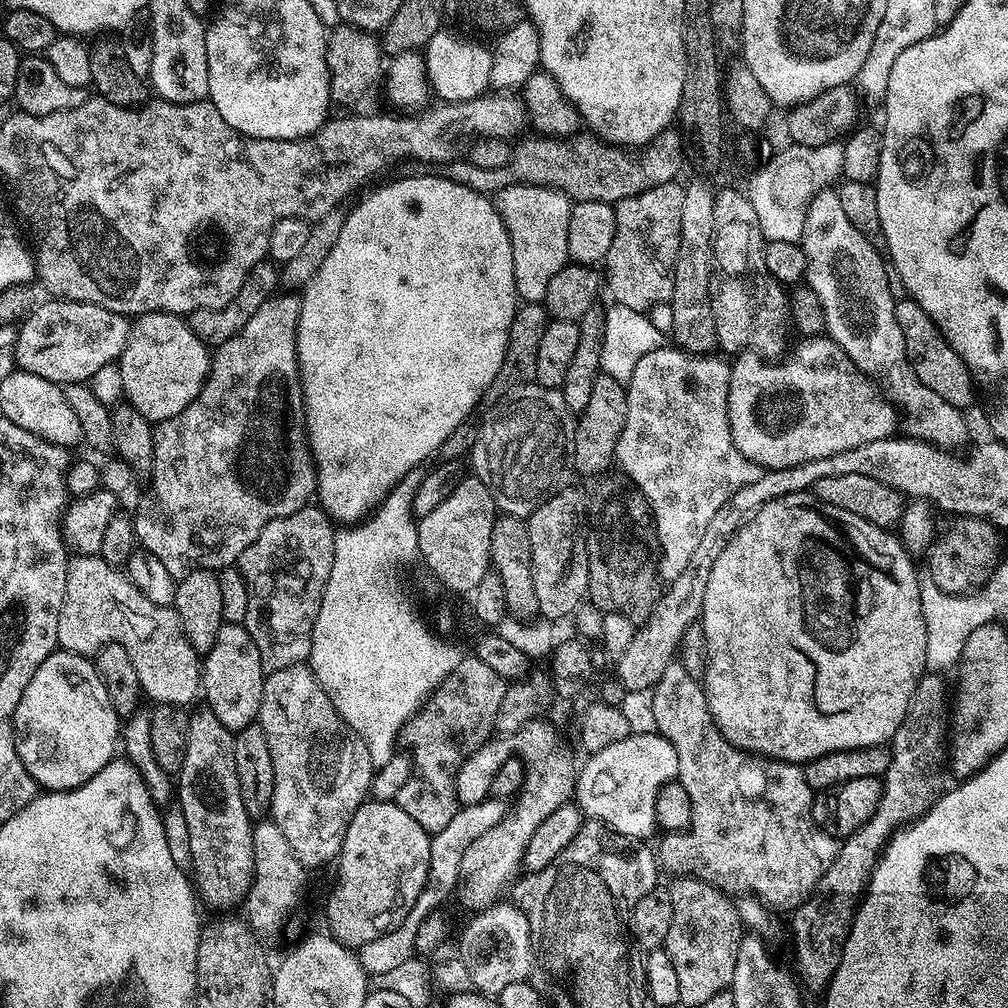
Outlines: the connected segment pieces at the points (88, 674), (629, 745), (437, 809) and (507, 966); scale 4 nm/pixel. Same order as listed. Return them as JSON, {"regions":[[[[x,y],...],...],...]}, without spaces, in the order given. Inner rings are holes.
{"regions":[[[[63,650],[51,652],[42,666],[34,670],[34,678],[26,682],[26,690],[22,690],[22,698],[10,717],[10,723],[16,733],[18,758],[22,758],[26,770],[41,789],[54,792],[67,792],[69,788],[81,788],[90,782],[90,778],[94,778],[94,774],[117,755],[118,741],[122,736],[121,717],[117,716],[110,702],[104,677],[98,674],[95,663],[89,657]]],[[[655,732],[652,733],[638,733],[631,736],[627,736],[624,740],[619,740],[614,742],[610,746],[606,746],[602,750],[591,753],[587,757],[588,761],[583,761],[582,767],[579,769],[578,775],[576,777],[576,790],[574,793],[575,803],[578,805],[581,813],[585,817],[591,818],[593,820],[603,820],[609,828],[615,830],[615,832],[620,832],[624,836],[635,836],[637,838],[648,838],[648,835],[652,831],[657,831],[658,825],[656,822],[656,815],[654,814],[654,802],[658,798],[658,790],[663,784],[675,781],[679,774],[678,770],[678,754],[674,750],[674,746],[670,746],[670,742],[665,738],[665,736],[659,735]]],[[[474,654],[469,655],[469,660],[468,657],[462,658],[458,666],[454,666],[449,676],[424,701],[424,707],[404,725],[403,735],[406,740],[408,736],[409,742],[412,743],[412,777],[406,782],[406,786],[398,791],[394,802],[402,806],[402,810],[406,810],[406,814],[410,814],[410,818],[414,818],[414,822],[418,822],[418,826],[422,826],[422,830],[429,834],[443,830],[462,806],[456,799],[456,772],[470,754],[474,754],[482,745],[493,739],[498,706],[502,702],[505,687],[506,682],[498,674],[494,674],[494,670],[486,666],[486,662],[482,662]]],[[[497,902],[489,908],[477,911],[473,916],[476,917],[465,926],[464,933],[458,940],[460,956],[465,960],[466,968],[469,970],[472,988],[496,998],[502,990],[506,990],[506,986],[510,986],[510,982],[529,979],[528,971],[531,970],[532,964],[534,968],[530,926],[526,922],[526,914],[522,914],[522,910],[511,902]]]]}

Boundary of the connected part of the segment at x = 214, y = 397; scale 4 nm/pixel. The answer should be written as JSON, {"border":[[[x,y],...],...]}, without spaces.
{"border":[[[274,294],[262,306],[258,306],[258,314],[230,338],[230,342],[221,344],[215,349],[212,356],[212,366],[208,369],[208,379],[200,387],[200,392],[182,410],[182,414],[174,414],[174,418],[166,418],[155,425],[152,433],[152,445],[154,446],[154,458],[152,459],[152,490],[156,494],[156,500],[164,511],[164,521],[157,528],[152,528],[152,520],[148,516],[136,516],[136,538],[141,548],[147,548],[149,552],[158,554],[162,562],[173,570],[180,570],[185,567],[184,559],[189,556],[193,565],[201,568],[219,570],[221,568],[233,567],[239,561],[242,550],[262,534],[262,530],[274,518],[294,514],[298,510],[309,507],[316,490],[316,466],[312,462],[312,451],[308,448],[306,429],[304,426],[304,391],[300,385],[300,367],[296,357],[296,323],[300,317],[300,296],[296,294]]]}

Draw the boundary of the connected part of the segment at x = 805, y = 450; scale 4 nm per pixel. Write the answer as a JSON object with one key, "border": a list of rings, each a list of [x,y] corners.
{"border":[[[821,334],[801,339],[799,342],[801,344],[793,350],[792,357],[785,364],[767,364],[756,353],[756,350],[745,350],[731,361],[732,377],[728,387],[728,421],[730,422],[732,441],[734,446],[738,446],[738,450],[743,456],[750,458],[764,470],[798,466],[802,462],[814,462],[818,458],[830,458],[830,454],[842,454],[842,450],[854,450],[854,446],[862,446],[862,442],[885,440],[887,436],[893,435],[896,430],[894,429],[895,426],[896,428],[898,426],[897,409],[884,399],[883,395],[878,391],[877,385],[869,380],[863,372],[860,372],[858,366],[854,366],[854,362],[842,350],[842,346],[836,344],[835,340]]]}

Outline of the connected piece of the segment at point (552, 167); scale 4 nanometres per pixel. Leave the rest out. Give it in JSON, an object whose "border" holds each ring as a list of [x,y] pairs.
{"border":[[[676,130],[655,136],[651,144],[643,149],[644,157],[641,160],[627,156],[623,147],[613,146],[595,134],[584,135],[558,140],[536,134],[531,137],[533,140],[524,140],[518,146],[516,144],[504,166],[487,169],[472,164],[468,158],[453,158],[441,163],[438,172],[447,180],[485,194],[501,192],[506,190],[506,186],[525,184],[553,188],[573,202],[606,202],[615,206],[619,200],[634,198],[634,194],[642,194],[654,186],[673,183],[684,164],[686,140]]]}

